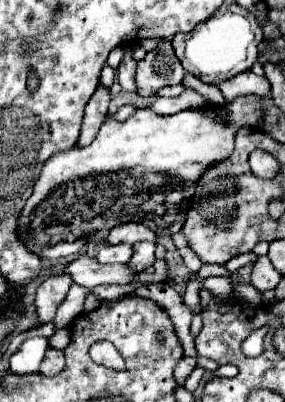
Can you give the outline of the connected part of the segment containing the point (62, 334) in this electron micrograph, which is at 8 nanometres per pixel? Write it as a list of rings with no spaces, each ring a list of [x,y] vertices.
[[[59,329],[53,337],[51,337],[51,345],[57,349],[65,349],[71,341],[71,331],[69,329]]]

